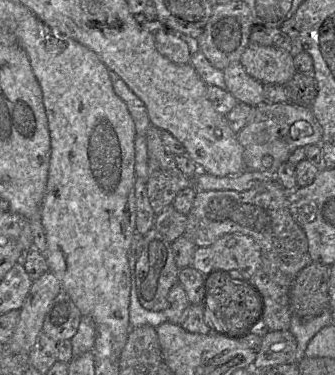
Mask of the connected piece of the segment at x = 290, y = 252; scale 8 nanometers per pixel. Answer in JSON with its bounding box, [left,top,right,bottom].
[184,179,312,331]

